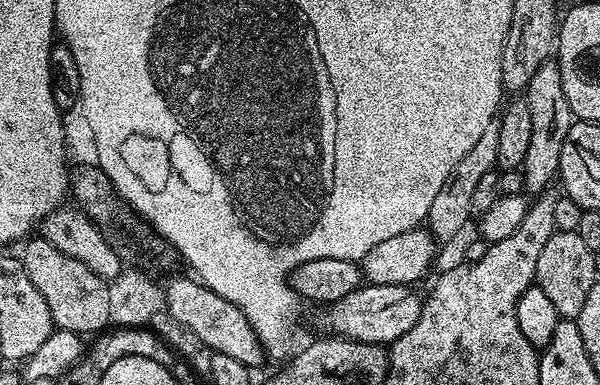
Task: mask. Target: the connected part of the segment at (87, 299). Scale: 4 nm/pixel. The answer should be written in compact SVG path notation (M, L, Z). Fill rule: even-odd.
M42 237L28 238L22 247L23 268L29 273L29 281L37 285L37 293L45 297L52 324L58 330L91 337L102 332L110 324L108 280L97 277L97 273L93 273L89 265L81 265L81 261L65 257L61 249L57 249Z

